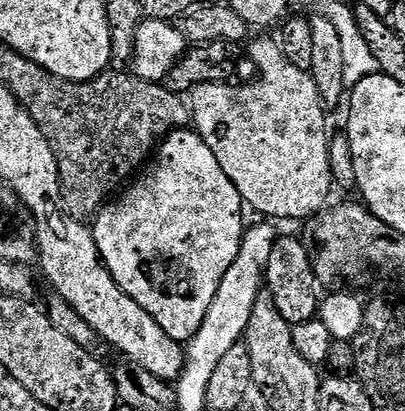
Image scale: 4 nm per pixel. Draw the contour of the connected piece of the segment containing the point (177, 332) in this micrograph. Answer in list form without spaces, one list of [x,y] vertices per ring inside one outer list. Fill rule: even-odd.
[[[192,128],[172,131],[160,143],[143,174],[144,178],[137,177],[123,193],[100,207],[90,229],[98,244],[100,259],[122,292],[154,316],[166,336],[187,344],[198,328],[202,328],[202,320],[206,320],[206,312],[210,312],[214,292],[218,292],[218,284],[222,284],[226,268],[230,268],[238,256],[246,229],[244,198],[238,188],[234,188],[230,176],[222,172],[222,164],[218,164],[214,152],[210,152],[208,145]]]

